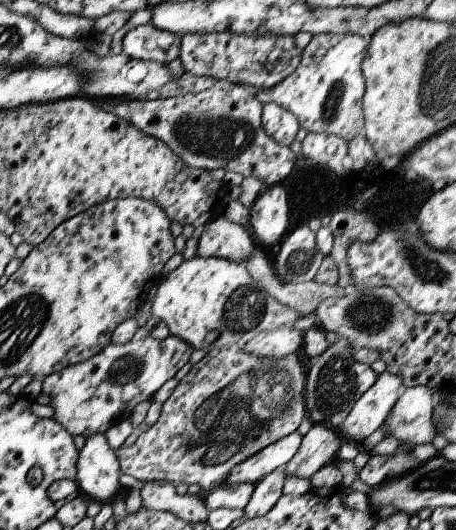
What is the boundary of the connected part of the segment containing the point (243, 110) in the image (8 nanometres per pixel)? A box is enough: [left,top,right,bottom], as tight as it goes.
[110,80,297,188]

